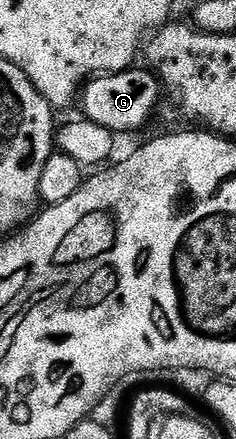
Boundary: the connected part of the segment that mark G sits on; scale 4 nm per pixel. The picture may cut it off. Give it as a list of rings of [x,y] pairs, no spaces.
[[[133,66],[126,72],[105,74],[87,81],[78,97],[78,108],[84,111],[81,112],[83,119],[98,122],[98,126],[106,126],[113,134],[138,131],[162,104],[159,79],[151,71],[141,68]]]

